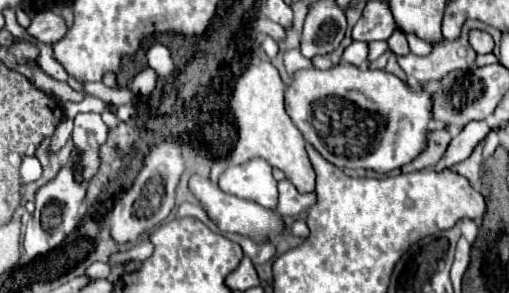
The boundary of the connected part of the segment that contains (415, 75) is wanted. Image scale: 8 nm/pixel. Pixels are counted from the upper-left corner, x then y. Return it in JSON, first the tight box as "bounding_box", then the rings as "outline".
{"bounding_box":[399,20,479,86],"outline":[[[467,20],[459,40],[443,38],[433,44],[433,50],[427,56],[415,56],[411,52],[407,56],[399,56],[399,66],[407,74],[407,80],[423,86],[433,80],[441,80],[453,70],[467,70],[477,58],[475,50],[467,42],[467,32],[471,28],[479,28],[479,22]]]}

